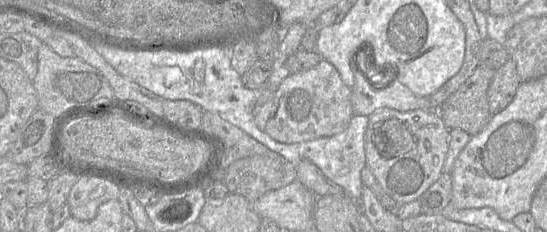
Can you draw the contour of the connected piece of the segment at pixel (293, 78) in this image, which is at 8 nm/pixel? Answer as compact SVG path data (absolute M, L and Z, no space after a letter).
M322 59L315 67L289 74L281 82L264 131L281 143L299 143L341 133L354 115L351 96L352 89L344 84L337 69Z

